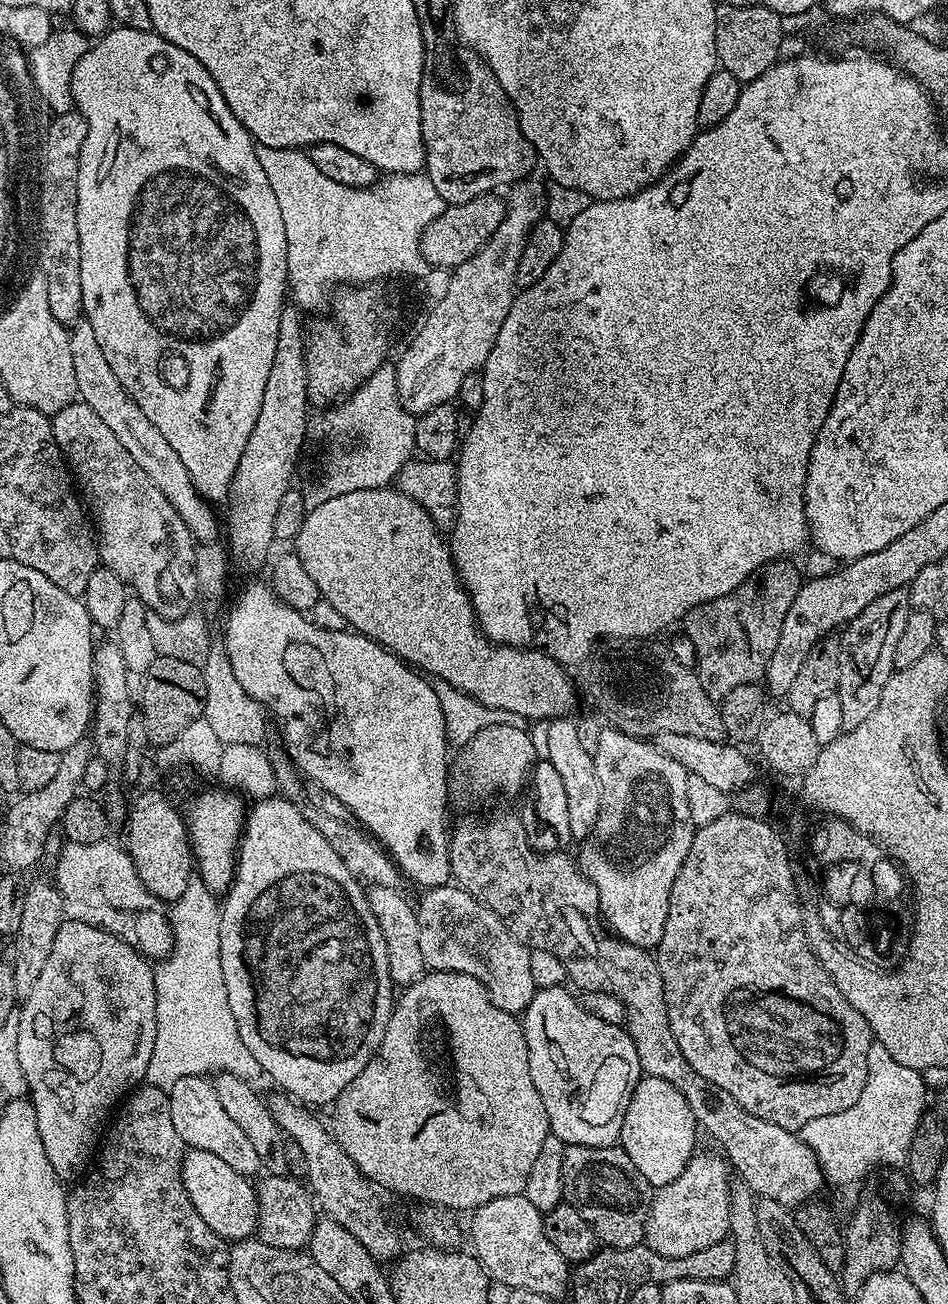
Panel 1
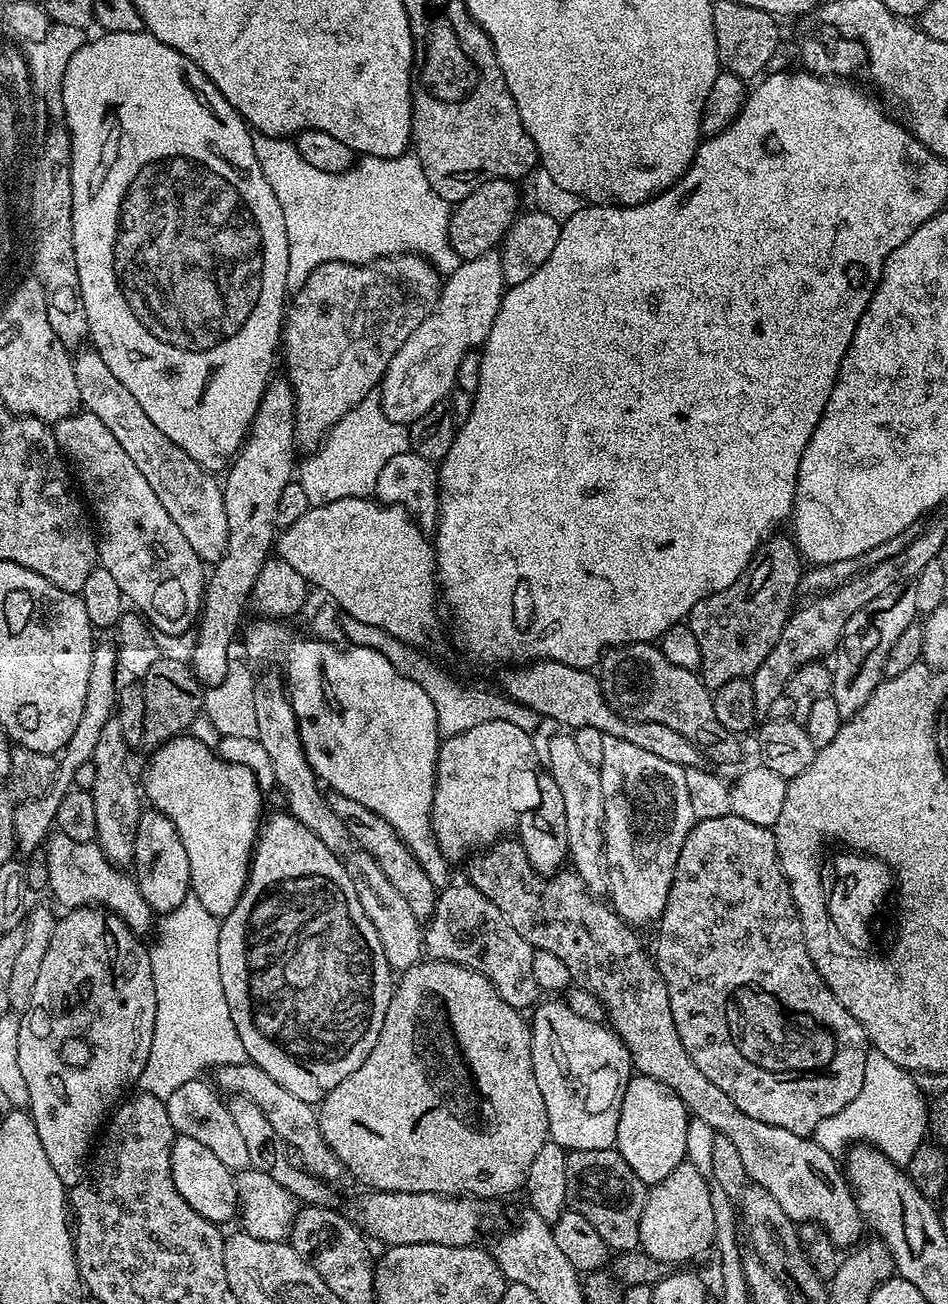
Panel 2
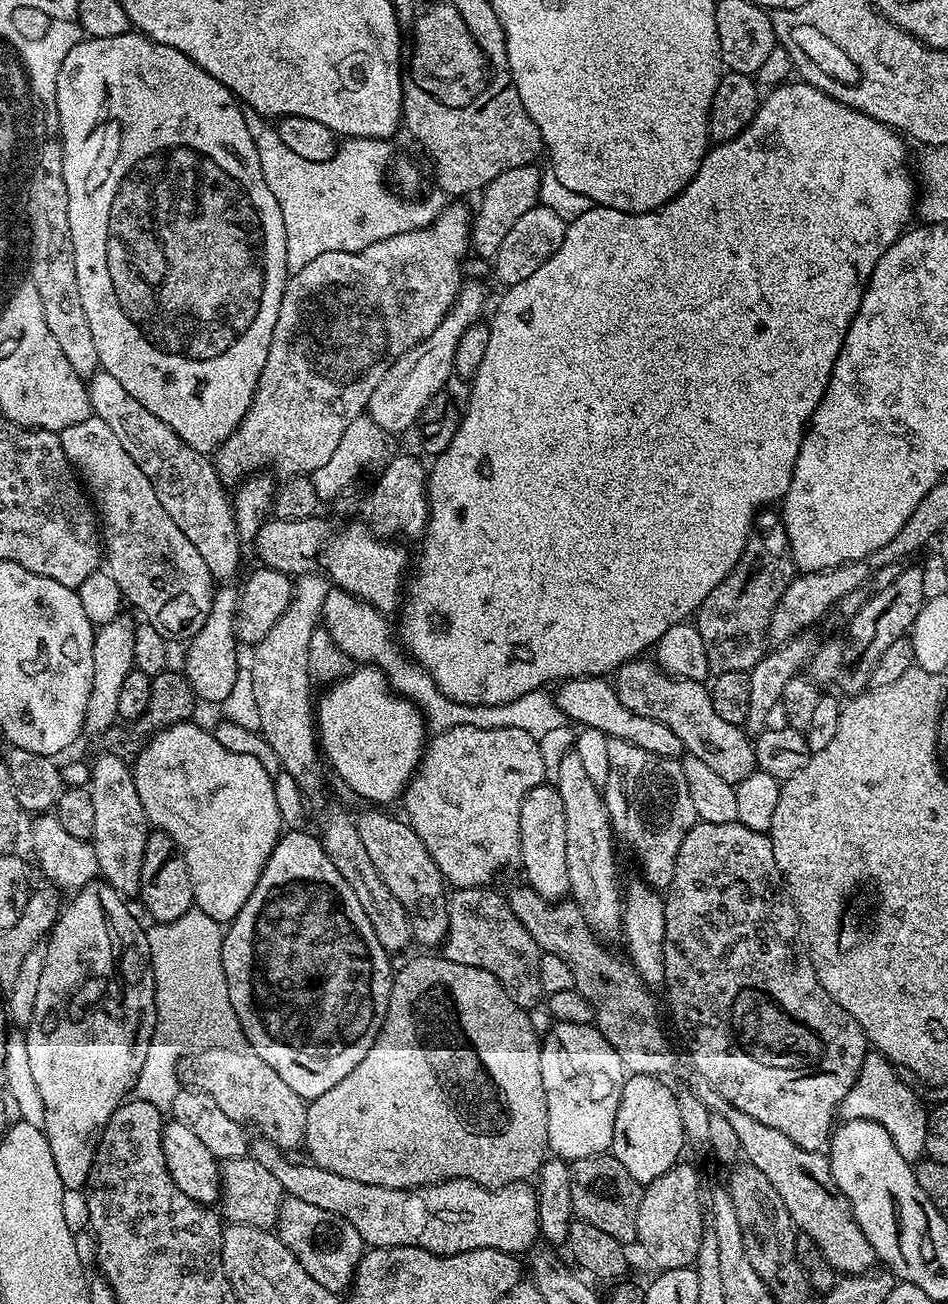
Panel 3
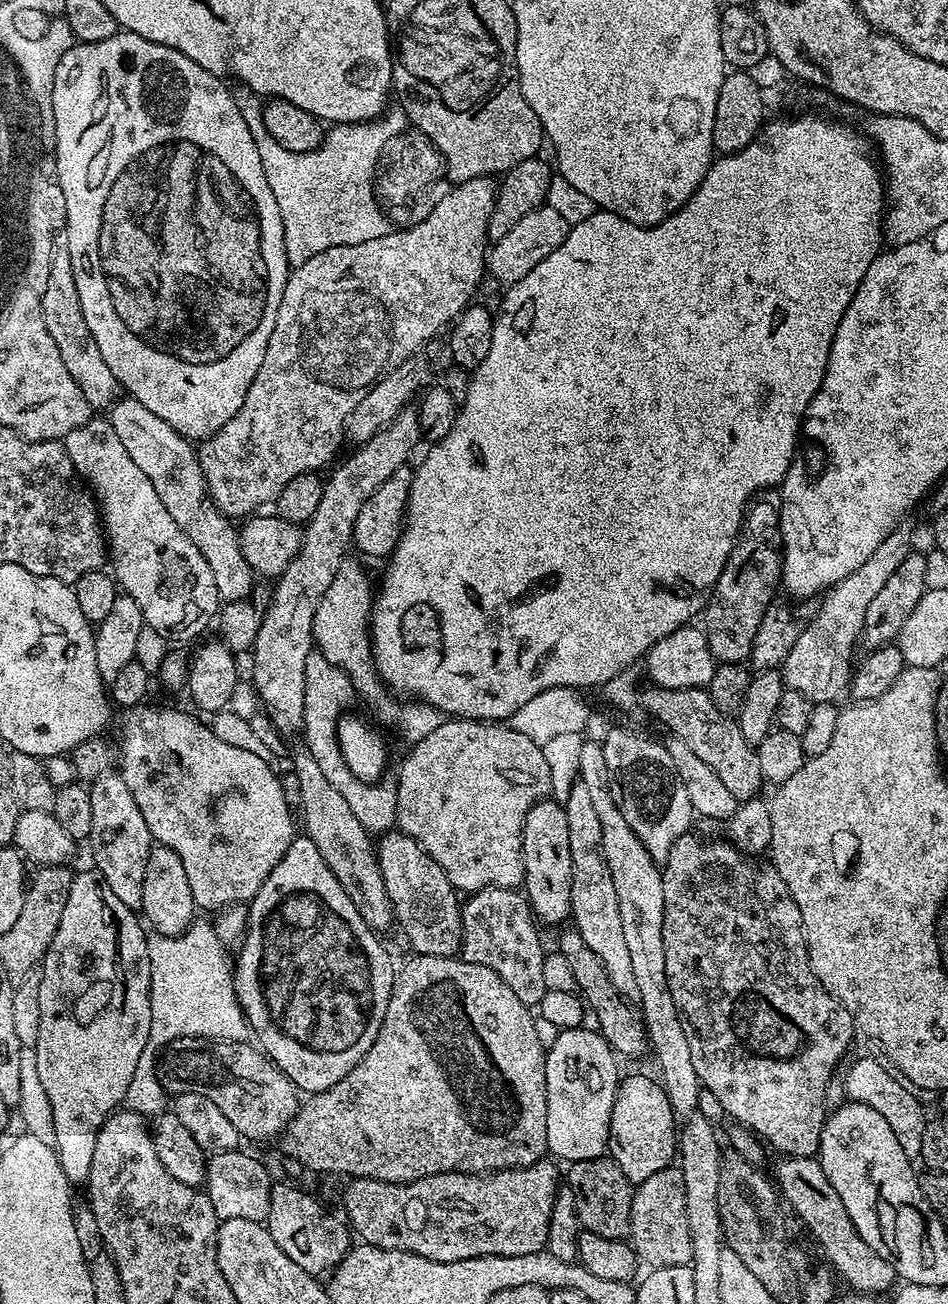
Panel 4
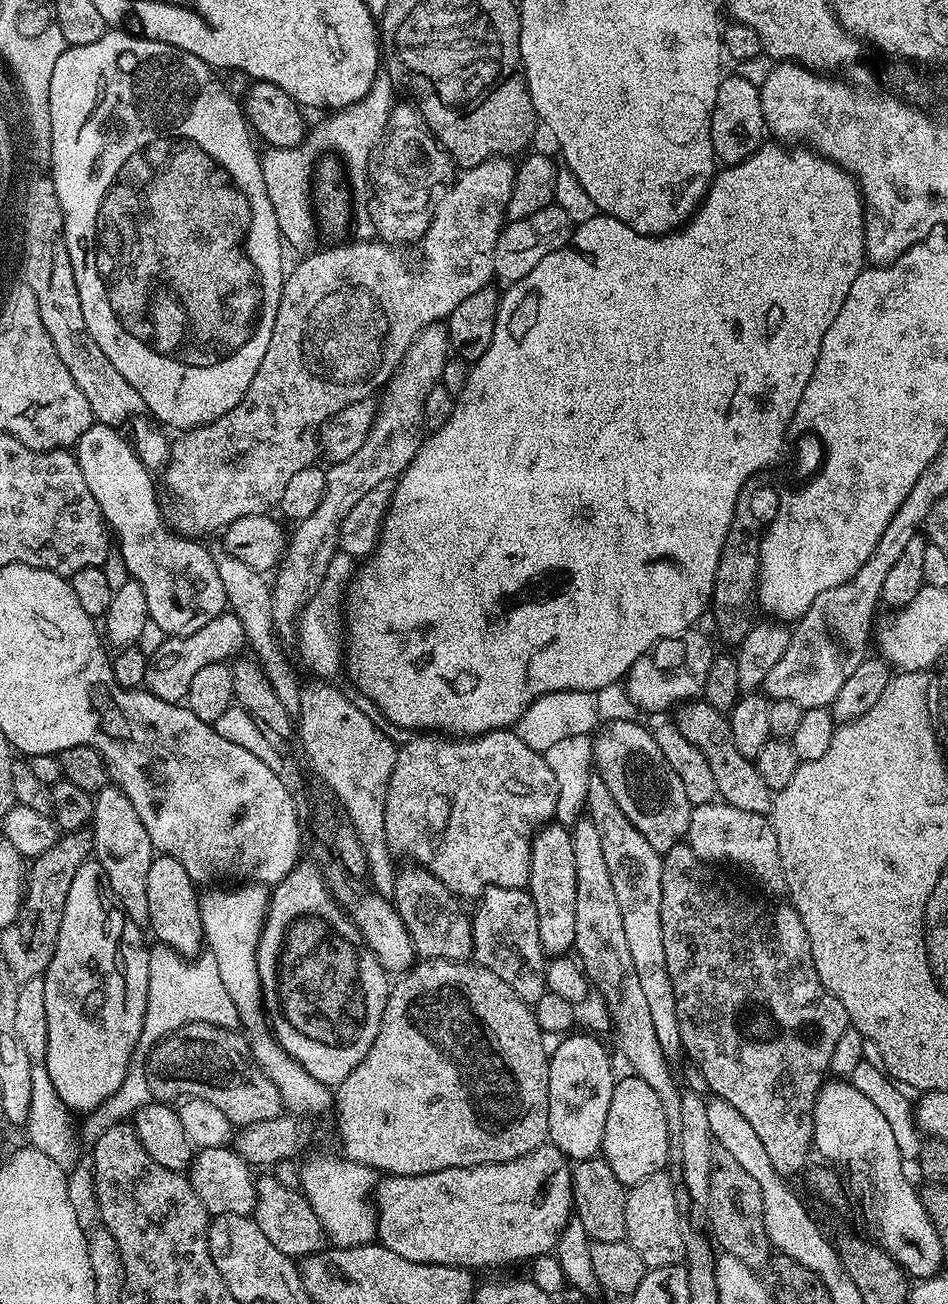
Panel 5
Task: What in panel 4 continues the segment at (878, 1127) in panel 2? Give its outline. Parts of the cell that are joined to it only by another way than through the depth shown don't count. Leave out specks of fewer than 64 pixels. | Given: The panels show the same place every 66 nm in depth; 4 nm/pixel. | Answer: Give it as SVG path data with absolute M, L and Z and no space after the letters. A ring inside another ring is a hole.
M866 1056L858 1059L851 1066L844 1080L847 1099L877 1110L897 1135L898 1142L901 1143L902 1150L905 1151L908 1159L917 1159L922 1148L922 1130L926 1123L926 1115L924 1116L924 1110L914 1096L916 1094L882 1062L881 1064L876 1059Z

